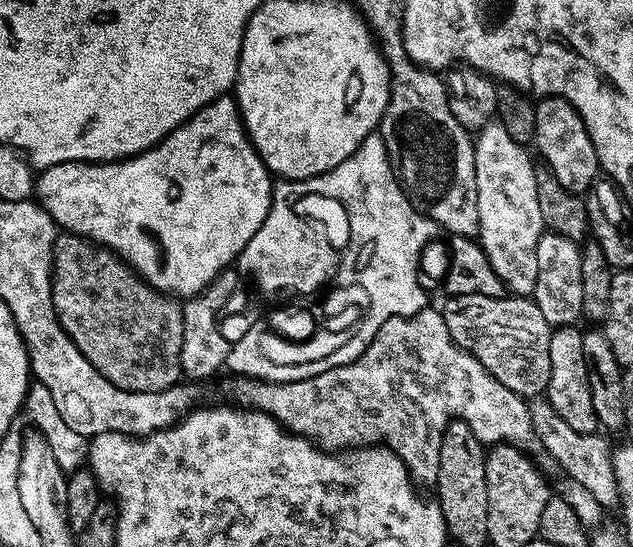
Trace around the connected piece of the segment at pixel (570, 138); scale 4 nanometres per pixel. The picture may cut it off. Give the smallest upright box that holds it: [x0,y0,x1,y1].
[533,96,599,195]

